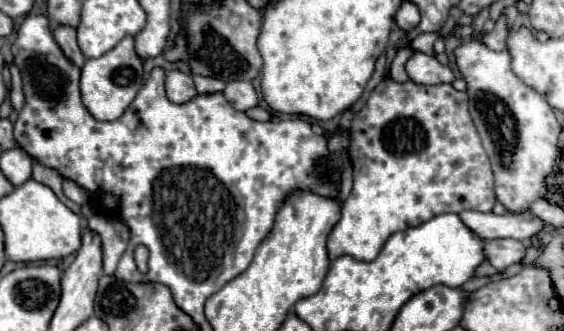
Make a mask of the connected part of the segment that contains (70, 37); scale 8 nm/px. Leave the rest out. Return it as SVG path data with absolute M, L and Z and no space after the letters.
M60 25L60 27L56 27L56 29L54 29L54 39L58 41L58 45L62 47L62 51L64 51L64 55L66 55L68 59L72 59L78 67L84 65L86 57L82 55L82 51L80 51L80 47L78 47L78 43L76 43L76 29L74 29L74 27L70 27L70 25Z

